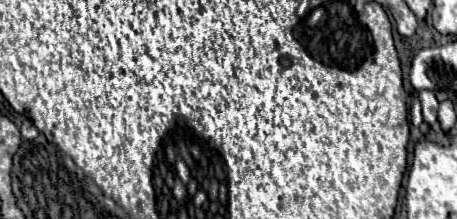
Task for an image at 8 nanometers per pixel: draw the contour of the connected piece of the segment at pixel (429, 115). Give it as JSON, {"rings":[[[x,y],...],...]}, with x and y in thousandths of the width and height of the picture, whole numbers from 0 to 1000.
{"rings":[[[917,416],[917,461],[926,489],[926,543],[930,562],[939,562],[943,580],[956,580],[956,498],[961,498],[961,461],[952,443],[947,416]]]}

